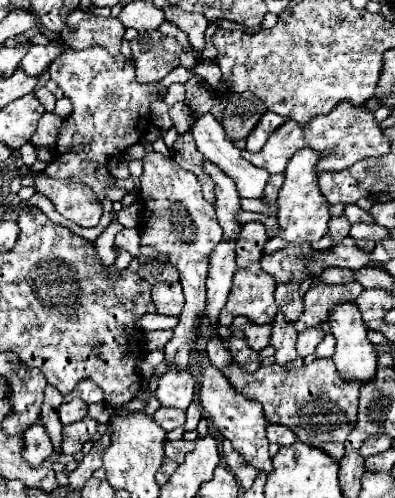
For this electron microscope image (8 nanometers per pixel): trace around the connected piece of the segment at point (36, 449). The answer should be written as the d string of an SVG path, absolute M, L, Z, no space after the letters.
M40 420L36 424L32 424L32 428L28 428L24 432L24 460L30 466L42 466L42 462L54 452L52 442L48 440L48 434L44 432L44 424L40 424Z

